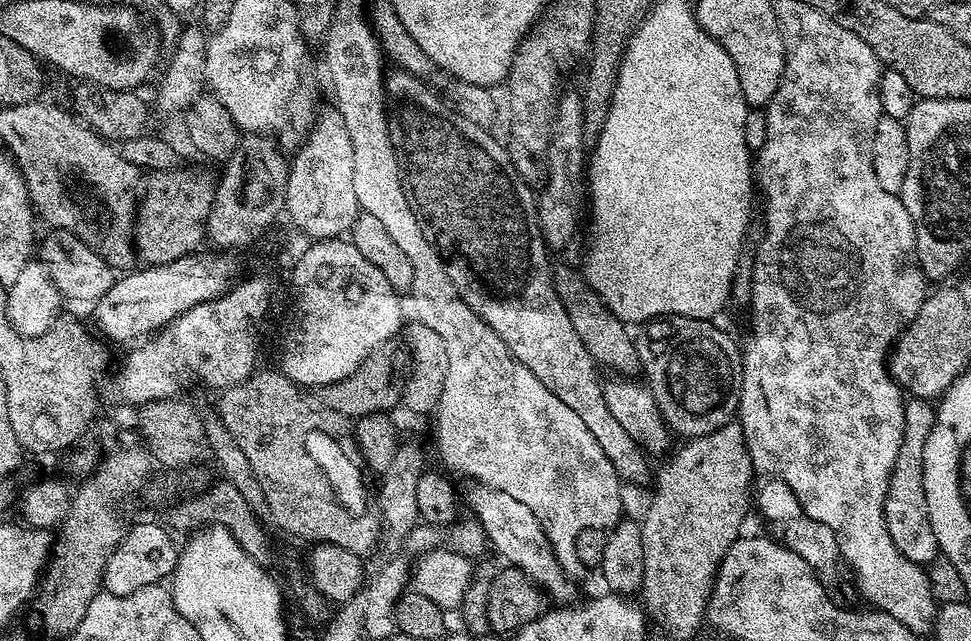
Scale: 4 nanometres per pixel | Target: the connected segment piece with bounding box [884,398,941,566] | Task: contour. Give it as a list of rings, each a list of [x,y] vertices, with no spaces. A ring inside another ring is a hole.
[[[912,398],[905,403],[902,446],[898,450],[898,462],[894,462],[884,507],[884,521],[890,530],[890,538],[894,538],[894,546],[898,546],[900,553],[910,558],[910,562],[921,566],[931,564],[941,555],[938,538],[930,526],[924,493],[924,443],[933,423],[934,408],[929,401]]]

